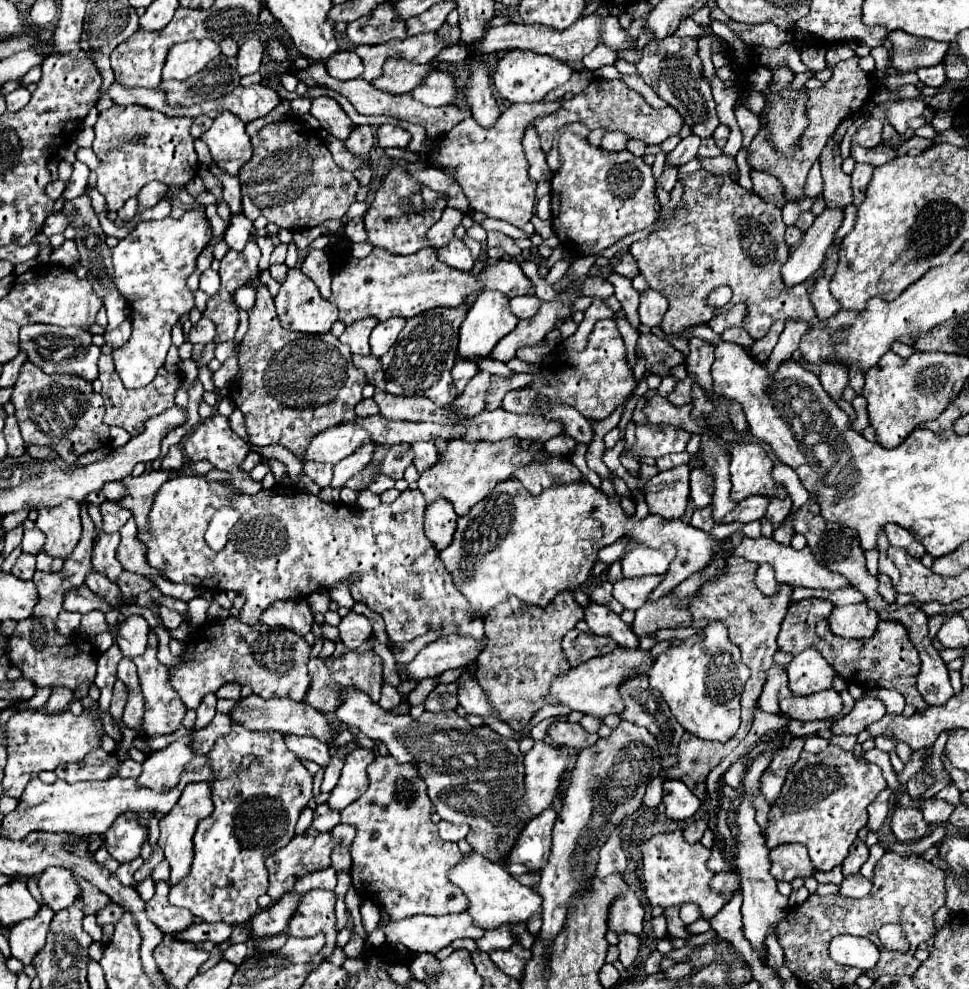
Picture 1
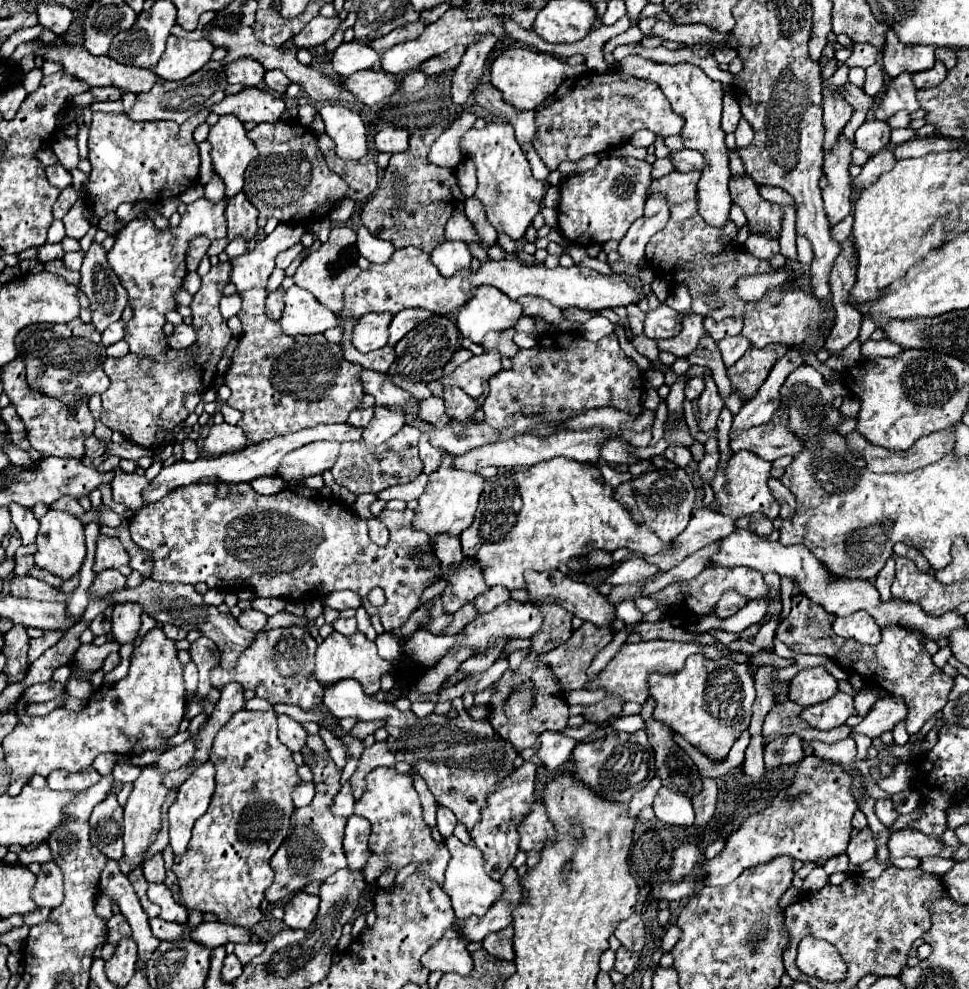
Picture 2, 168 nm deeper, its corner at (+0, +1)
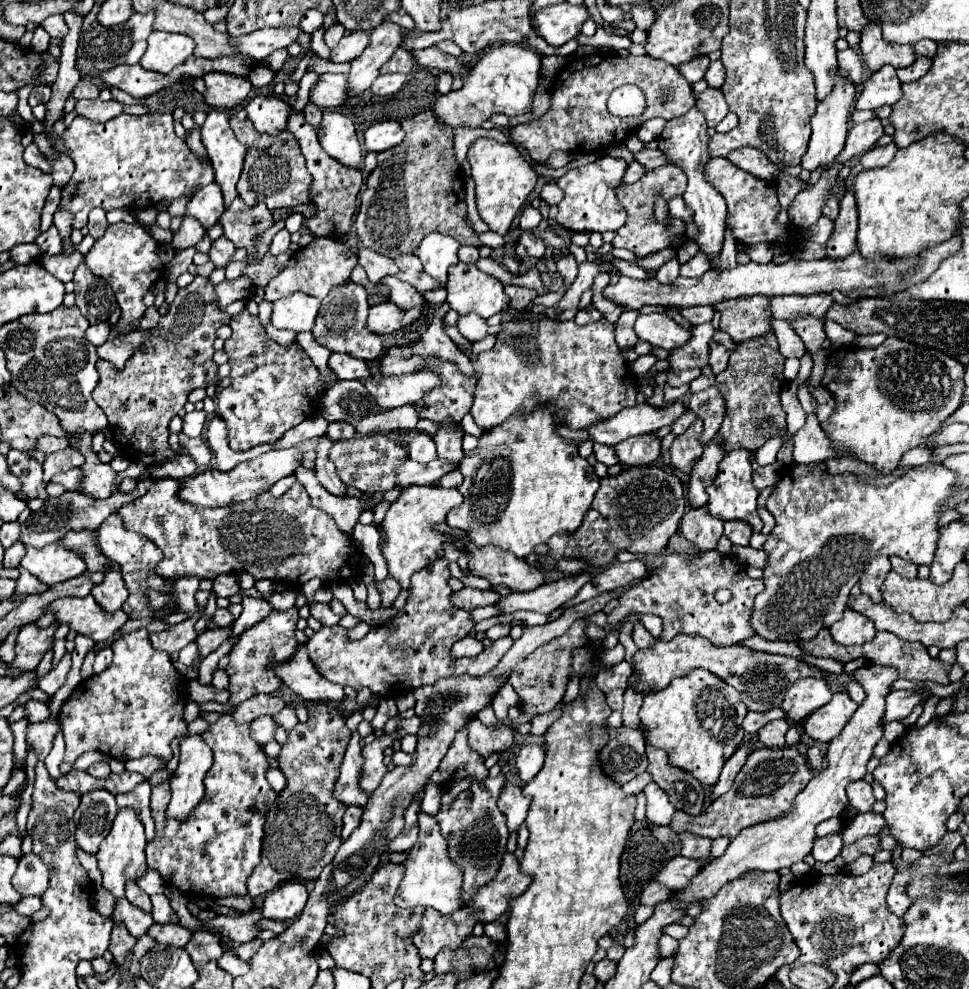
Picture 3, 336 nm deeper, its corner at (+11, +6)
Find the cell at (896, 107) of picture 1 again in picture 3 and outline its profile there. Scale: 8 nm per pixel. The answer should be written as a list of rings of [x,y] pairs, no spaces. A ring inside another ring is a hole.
[[[886,64],[866,80],[862,94],[856,100],[856,108],[876,110],[884,104],[898,102],[900,96],[902,96],[902,90],[900,90],[900,80],[896,76],[896,68]]]

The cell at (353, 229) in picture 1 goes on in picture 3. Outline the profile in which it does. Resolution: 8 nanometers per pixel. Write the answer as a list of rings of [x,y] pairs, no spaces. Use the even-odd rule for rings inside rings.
[[[360,248],[358,250],[358,264],[366,270],[368,280],[372,284],[378,284],[384,276],[394,276],[398,274],[398,268],[392,258],[386,258],[370,248]]]

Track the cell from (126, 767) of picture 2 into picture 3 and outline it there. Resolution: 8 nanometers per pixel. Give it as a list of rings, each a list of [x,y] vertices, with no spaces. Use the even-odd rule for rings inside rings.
[[[96,762],[96,764],[92,764],[88,770],[86,770],[90,776],[94,776],[94,778],[108,778],[110,776],[110,766],[108,766],[108,762]]]

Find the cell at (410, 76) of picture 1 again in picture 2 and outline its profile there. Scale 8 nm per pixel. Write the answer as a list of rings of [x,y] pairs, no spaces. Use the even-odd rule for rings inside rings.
[[[359,71],[351,77],[341,79],[341,83],[353,91],[365,105],[375,105],[381,101],[387,101],[397,89],[399,89],[399,79],[397,75],[385,73],[385,71]]]

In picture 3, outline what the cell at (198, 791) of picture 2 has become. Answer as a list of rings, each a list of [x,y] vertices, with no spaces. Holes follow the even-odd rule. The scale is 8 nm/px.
[[[200,734],[180,740],[180,762],[172,774],[172,800],[166,814],[170,818],[186,820],[196,804],[204,798],[204,776],[212,766],[212,750]]]

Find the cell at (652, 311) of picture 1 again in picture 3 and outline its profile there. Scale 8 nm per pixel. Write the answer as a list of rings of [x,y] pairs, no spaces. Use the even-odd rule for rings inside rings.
[[[660,312],[638,316],[636,334],[640,340],[646,340],[652,346],[660,346],[664,350],[682,348],[692,338],[690,330],[682,328],[668,314],[660,314]]]

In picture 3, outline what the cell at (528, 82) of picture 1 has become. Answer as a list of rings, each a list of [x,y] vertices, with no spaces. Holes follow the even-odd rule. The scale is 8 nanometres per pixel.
[[[504,44],[488,50],[468,72],[468,80],[464,80],[464,86],[460,90],[450,90],[434,102],[432,112],[436,120],[442,126],[450,128],[478,128],[482,126],[482,122],[490,120],[492,114],[506,114],[508,118],[512,118],[530,112],[538,86],[540,58],[542,56],[538,52],[516,44]]]

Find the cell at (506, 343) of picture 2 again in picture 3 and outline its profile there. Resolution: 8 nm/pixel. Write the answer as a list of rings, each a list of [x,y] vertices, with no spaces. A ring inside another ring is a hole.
[[[460,316],[456,326],[458,326],[460,334],[470,342],[482,340],[486,336],[486,330],[488,330],[484,318],[480,318],[480,316]]]

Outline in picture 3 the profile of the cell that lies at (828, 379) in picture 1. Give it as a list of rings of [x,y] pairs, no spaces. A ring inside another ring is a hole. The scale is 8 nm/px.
[[[844,190],[834,234],[826,246],[830,258],[846,258],[856,250],[856,198],[852,196],[852,190]]]

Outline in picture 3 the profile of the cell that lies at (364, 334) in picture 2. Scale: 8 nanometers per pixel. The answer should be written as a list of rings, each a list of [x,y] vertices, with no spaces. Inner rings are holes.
[[[382,302],[374,308],[370,308],[370,316],[368,316],[368,328],[374,334],[392,334],[396,330],[402,330],[404,326],[414,324],[424,310],[420,308],[410,308],[408,312],[402,312],[402,308],[396,308],[396,304]]]

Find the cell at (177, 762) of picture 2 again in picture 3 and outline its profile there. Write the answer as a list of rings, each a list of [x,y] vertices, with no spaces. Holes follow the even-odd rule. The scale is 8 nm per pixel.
[[[144,756],[144,758],[138,758],[138,760],[126,762],[126,770],[142,774],[144,780],[148,780],[152,776],[152,772],[156,772],[156,770],[160,770],[164,766],[166,766],[166,762],[160,760],[160,758],[156,758],[156,756]]]

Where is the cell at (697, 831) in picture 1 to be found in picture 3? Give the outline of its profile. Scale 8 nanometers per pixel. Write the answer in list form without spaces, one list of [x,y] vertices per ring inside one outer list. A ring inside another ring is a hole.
[[[650,882],[650,884],[642,890],[642,894],[640,894],[640,904],[644,904],[644,906],[656,906],[658,902],[666,900],[670,892],[672,892],[670,888],[664,888],[664,886],[656,884],[656,882]]]

